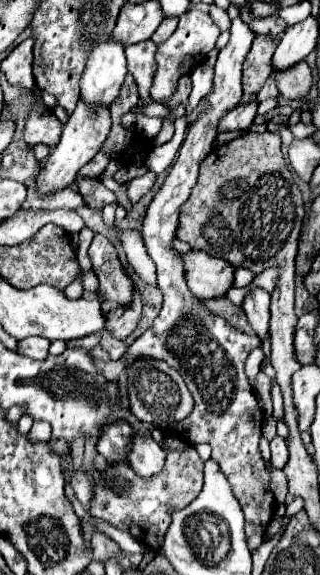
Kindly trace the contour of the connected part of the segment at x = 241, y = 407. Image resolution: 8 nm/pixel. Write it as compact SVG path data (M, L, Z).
M233 19L231 39L227 47L219 53L215 63L213 89L205 95L207 109L201 111L201 115L189 125L179 157L175 165L171 165L165 185L159 189L147 209L143 221L143 241L147 253L157 265L157 283L165 295L165 301L153 325L129 347L127 365L131 365L139 355L143 355L151 359L163 359L167 365L173 365L181 373L181 377L189 385L189 391L195 397L195 411L185 421L181 421L179 435L189 443L209 443L213 447L211 457L219 463L219 469L227 477L233 495L237 497L245 513L247 545L251 551L255 551L261 545L261 537L273 517L269 471L259 451L263 411L245 375L245 359L253 347L261 345L261 341L255 335L251 337L241 333L225 319L211 315L201 307L201 303L189 293L183 273L183 261L179 253L171 247L177 231L179 207L189 199L189 193L197 183L199 165L213 149L213 139L219 133L219 121L241 101L241 63L251 49L251 41L253 33L249 33L249 27L243 21Z

